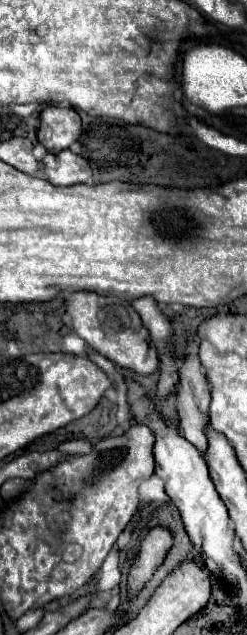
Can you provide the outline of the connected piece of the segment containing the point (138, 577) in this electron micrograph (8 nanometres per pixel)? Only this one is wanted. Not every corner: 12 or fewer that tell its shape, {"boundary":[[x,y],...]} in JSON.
{"boundary":[[153,527],[129,571],[129,591],[141,589],[161,565],[169,531]]}

